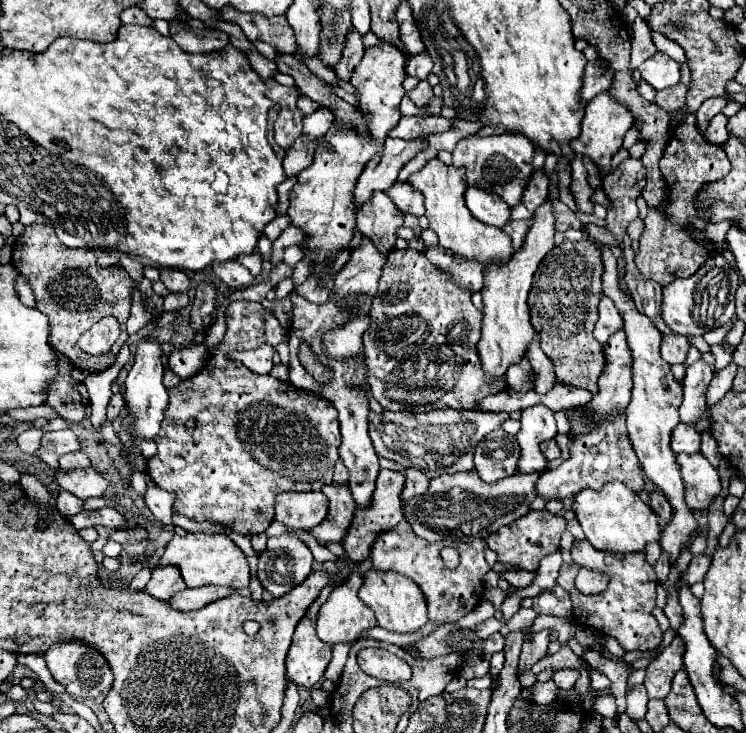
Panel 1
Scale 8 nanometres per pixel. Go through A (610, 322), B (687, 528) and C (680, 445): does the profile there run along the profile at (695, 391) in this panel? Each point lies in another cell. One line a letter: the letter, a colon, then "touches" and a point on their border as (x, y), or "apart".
A: apart
B: touches (681, 403)
C: touches (686, 425)

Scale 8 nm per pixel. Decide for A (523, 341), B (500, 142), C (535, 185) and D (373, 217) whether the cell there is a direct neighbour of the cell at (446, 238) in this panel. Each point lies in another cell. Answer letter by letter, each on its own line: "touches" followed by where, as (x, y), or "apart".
A: touches (503, 263)
B: touches (464, 173)
C: apart
D: apart

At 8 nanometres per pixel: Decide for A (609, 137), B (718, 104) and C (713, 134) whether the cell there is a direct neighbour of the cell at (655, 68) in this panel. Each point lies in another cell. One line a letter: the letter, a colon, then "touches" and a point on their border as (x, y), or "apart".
A: apart
B: apart
C: apart

